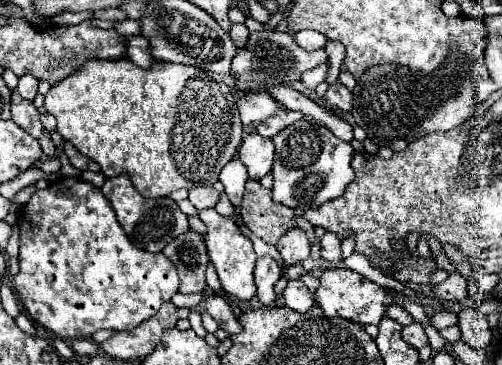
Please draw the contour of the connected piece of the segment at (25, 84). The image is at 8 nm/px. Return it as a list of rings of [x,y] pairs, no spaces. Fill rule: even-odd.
[[[25,74],[25,76],[19,78],[19,86],[17,86],[17,90],[19,90],[21,98],[25,98],[25,100],[33,100],[35,94],[37,94],[37,86],[39,86],[39,80],[37,80],[35,76],[31,76],[31,74]]]

